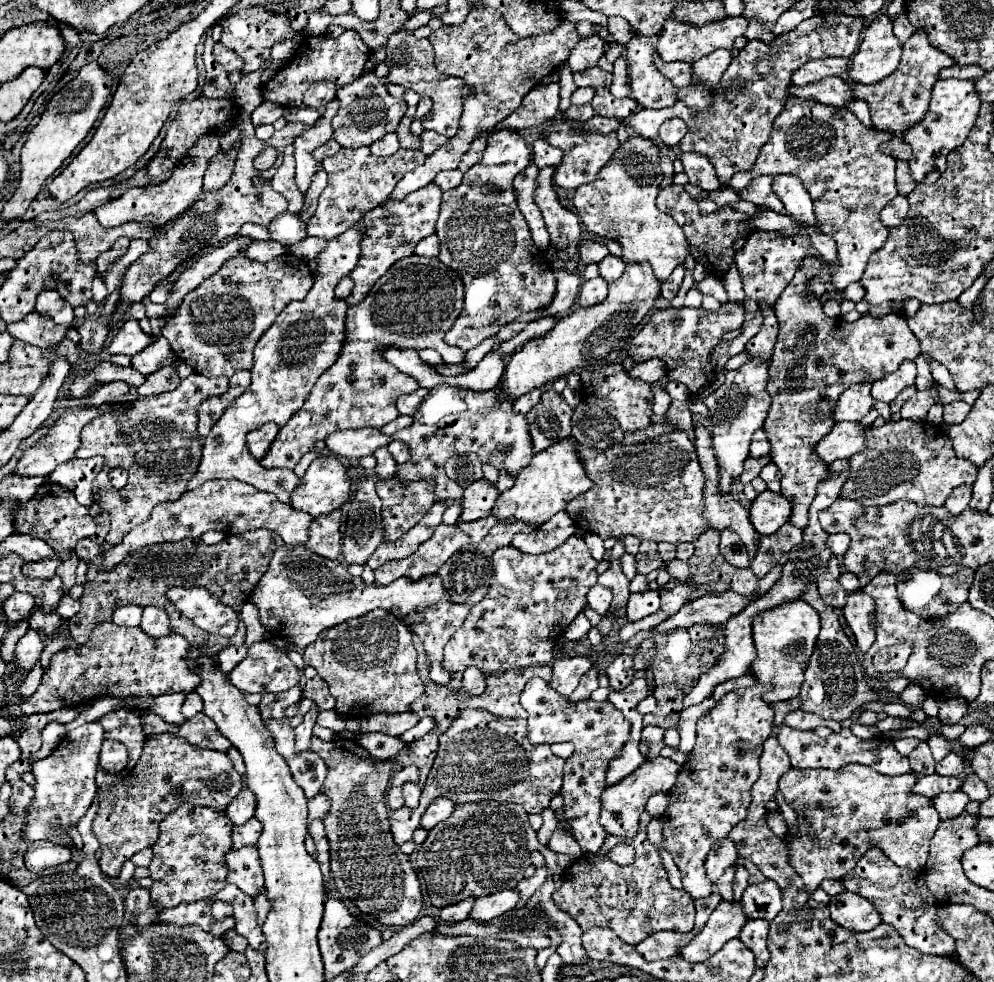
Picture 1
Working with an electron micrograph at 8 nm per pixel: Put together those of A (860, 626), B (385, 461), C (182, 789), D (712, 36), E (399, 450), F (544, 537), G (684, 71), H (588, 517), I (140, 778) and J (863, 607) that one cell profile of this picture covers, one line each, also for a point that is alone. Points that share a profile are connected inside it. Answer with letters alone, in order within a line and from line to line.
A J
B
C I
D
E
F
G
H

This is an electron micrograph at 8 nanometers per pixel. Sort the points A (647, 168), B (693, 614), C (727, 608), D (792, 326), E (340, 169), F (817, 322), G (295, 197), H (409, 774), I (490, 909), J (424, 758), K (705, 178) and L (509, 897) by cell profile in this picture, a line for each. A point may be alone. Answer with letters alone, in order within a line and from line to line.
A
B C
D F
E
G
H
I L
J
K

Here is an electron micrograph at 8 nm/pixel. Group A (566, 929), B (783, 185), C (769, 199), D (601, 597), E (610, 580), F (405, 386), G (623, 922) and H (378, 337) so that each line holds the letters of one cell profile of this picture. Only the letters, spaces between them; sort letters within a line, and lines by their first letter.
A
B
C
D
E
F H
G

